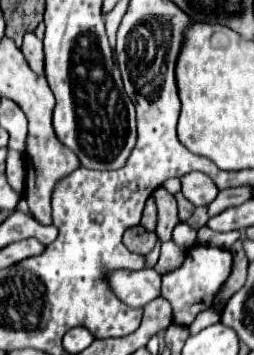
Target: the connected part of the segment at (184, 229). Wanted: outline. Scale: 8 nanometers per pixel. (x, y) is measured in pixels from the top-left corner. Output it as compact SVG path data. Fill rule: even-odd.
M183 222L175 226L175 230L173 230L173 242L179 248L187 250L187 248L191 248L195 244L195 240L197 240L197 230L195 228L191 228L189 224L183 224Z

